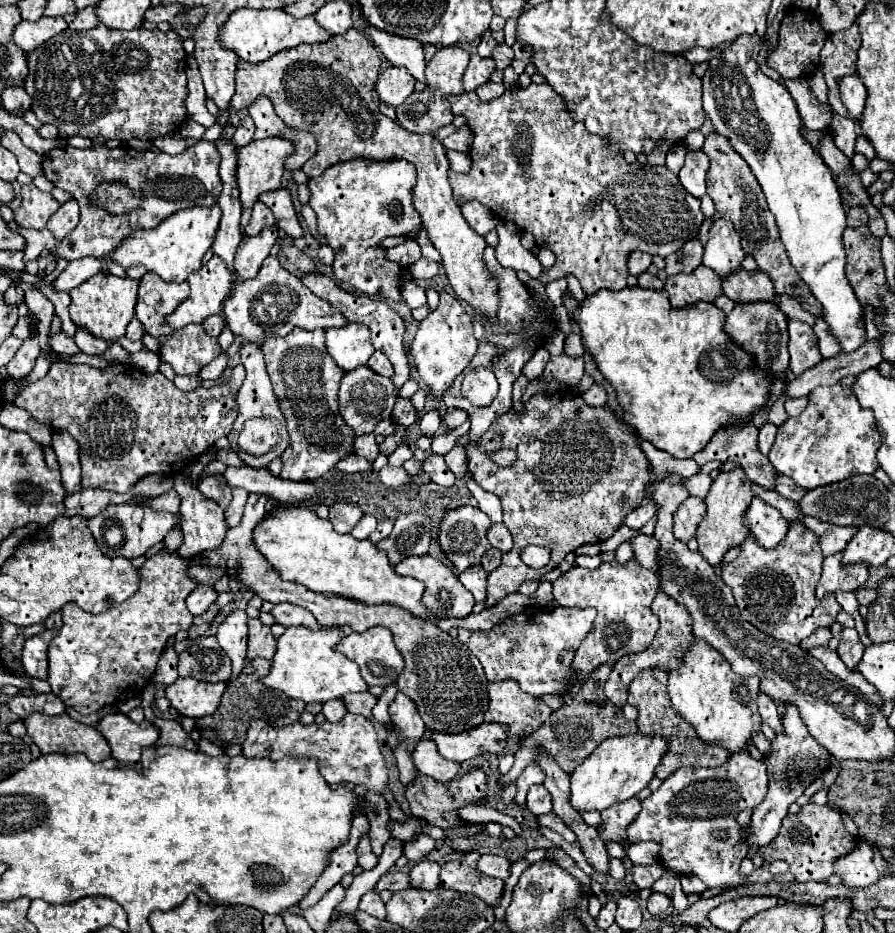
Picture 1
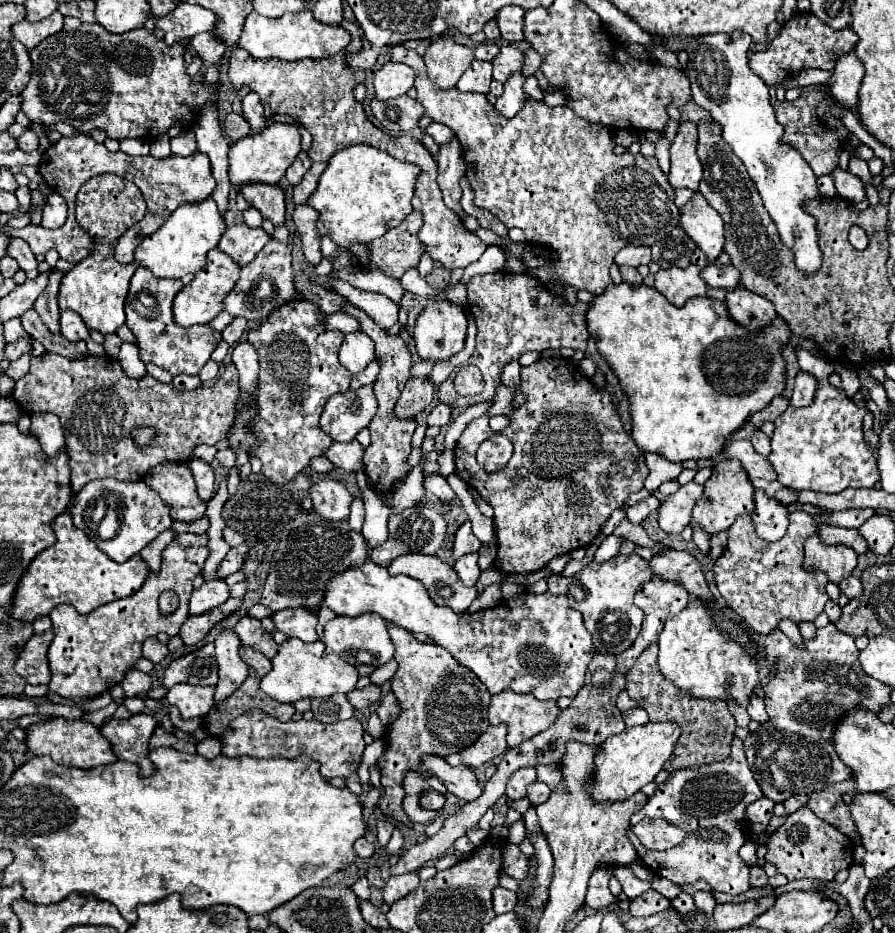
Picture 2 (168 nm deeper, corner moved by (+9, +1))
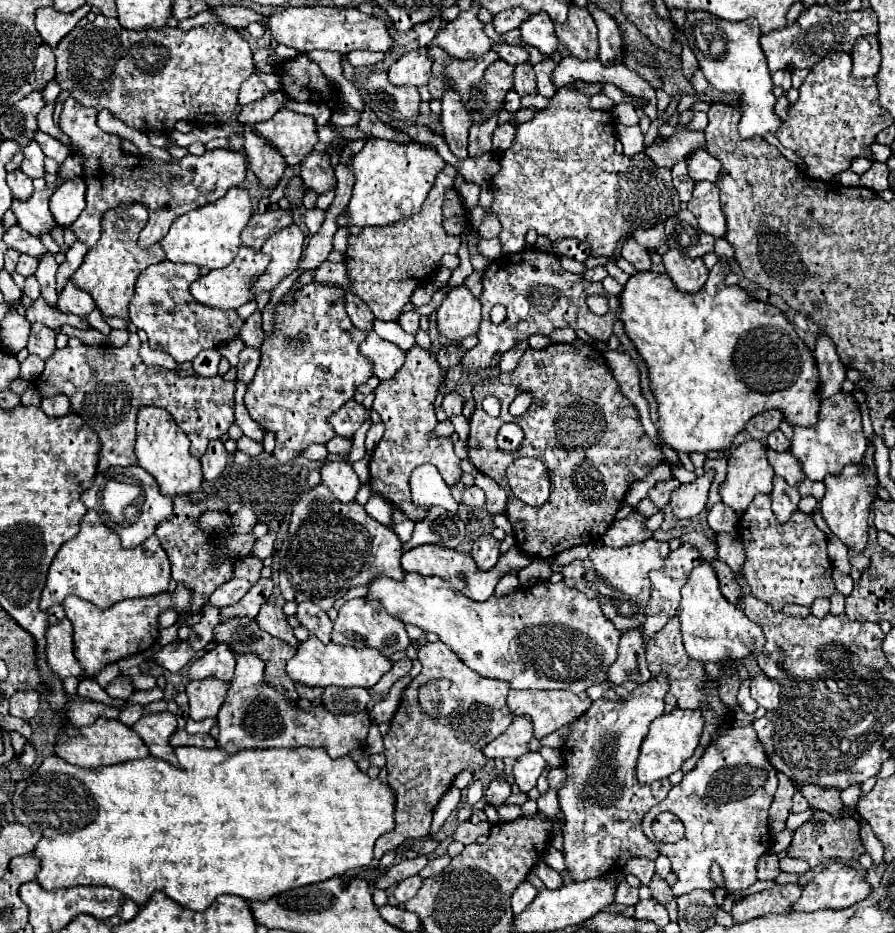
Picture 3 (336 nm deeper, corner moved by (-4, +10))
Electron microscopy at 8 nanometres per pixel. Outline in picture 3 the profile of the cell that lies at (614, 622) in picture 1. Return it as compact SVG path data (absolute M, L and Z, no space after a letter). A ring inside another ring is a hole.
M648 538L644 542L636 542L624 548L608 548L608 546L592 548L586 560L574 560L568 566L556 566L554 558L549 558L547 561L553 572L564 574L566 586L574 586L580 592L584 592L588 598L596 598L602 606L604 616L620 632L628 632L634 628L642 628L646 620L644 606L650 600L648 572L654 568L662 568L668 554L670 554L668 542L658 542L654 538Z

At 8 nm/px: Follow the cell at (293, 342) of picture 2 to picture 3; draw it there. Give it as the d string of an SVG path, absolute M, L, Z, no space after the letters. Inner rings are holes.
M306 284L296 290L294 304L278 304L274 312L274 330L264 338L260 348L260 366L254 380L248 384L244 402L248 414L254 422L260 424L262 430L274 432L276 448L274 458L280 464L292 462L300 456L310 444L326 444L336 436L334 428L328 424L328 416L334 414L346 400L350 400L360 384L364 384L372 376L372 364L364 360L358 352L360 340L364 340L366 332L360 332L344 310L344 294L336 284Z

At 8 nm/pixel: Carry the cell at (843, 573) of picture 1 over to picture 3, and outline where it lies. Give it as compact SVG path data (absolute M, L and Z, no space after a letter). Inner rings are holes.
M844 468L844 472L840 476L828 476L828 480L824 480L826 484L826 494L822 498L822 518L828 524L828 528L832 530L832 534L842 540L842 544L854 552L860 554L866 548L866 528L868 528L868 510L870 504L876 496L872 496L872 492L868 492L868 486L876 486L878 478L876 476L856 476L856 468Z

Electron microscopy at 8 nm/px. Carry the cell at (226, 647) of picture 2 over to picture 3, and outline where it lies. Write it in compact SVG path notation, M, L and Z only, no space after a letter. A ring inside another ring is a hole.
M244 652L236 656L236 672L230 682L226 700L218 712L218 746L228 754L246 748L326 748L332 758L348 756L354 750L366 746L366 736L370 728L368 710L356 714L330 714L324 706L312 706L298 710L288 698L280 696L280 706L272 704L272 696L264 690L264 662L254 652Z

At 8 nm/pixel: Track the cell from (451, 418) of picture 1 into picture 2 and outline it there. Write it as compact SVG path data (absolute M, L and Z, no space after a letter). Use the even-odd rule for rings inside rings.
M445 403L435 405L427 415L427 423L437 425L437 427L445 427L449 423L449 419L451 419L451 407Z

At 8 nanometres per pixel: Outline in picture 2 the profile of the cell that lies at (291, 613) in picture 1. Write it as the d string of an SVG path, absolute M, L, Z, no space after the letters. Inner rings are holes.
M283 609L273 615L273 623L287 637L299 637L305 643L315 643L317 617L307 609Z

